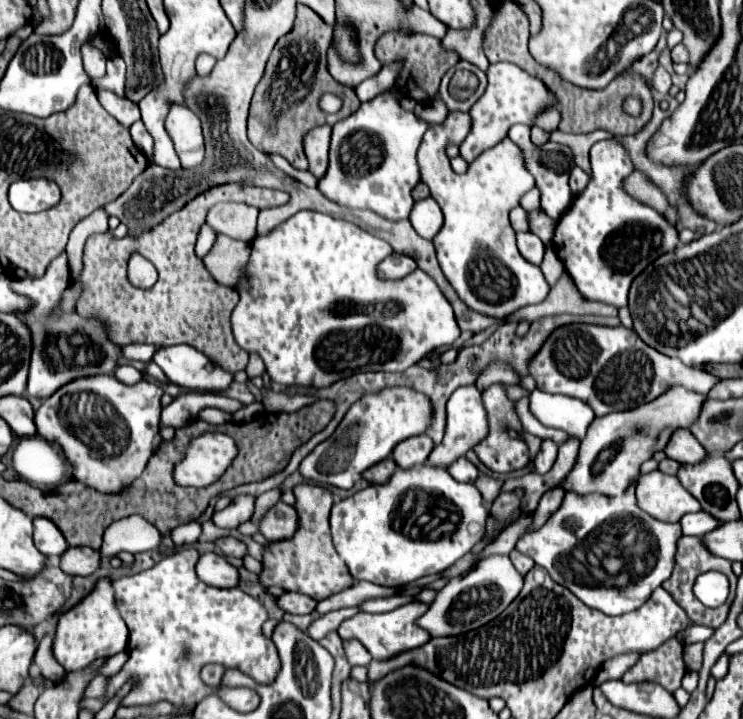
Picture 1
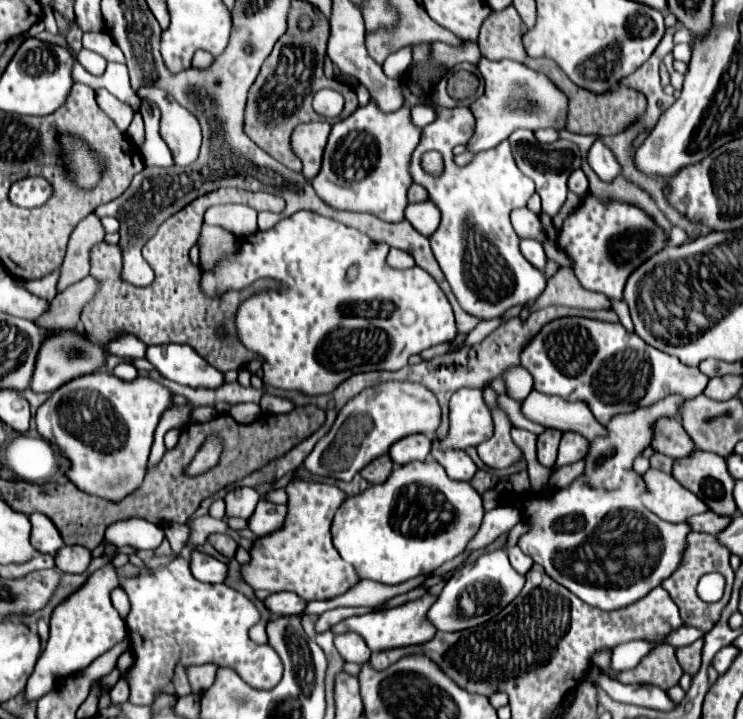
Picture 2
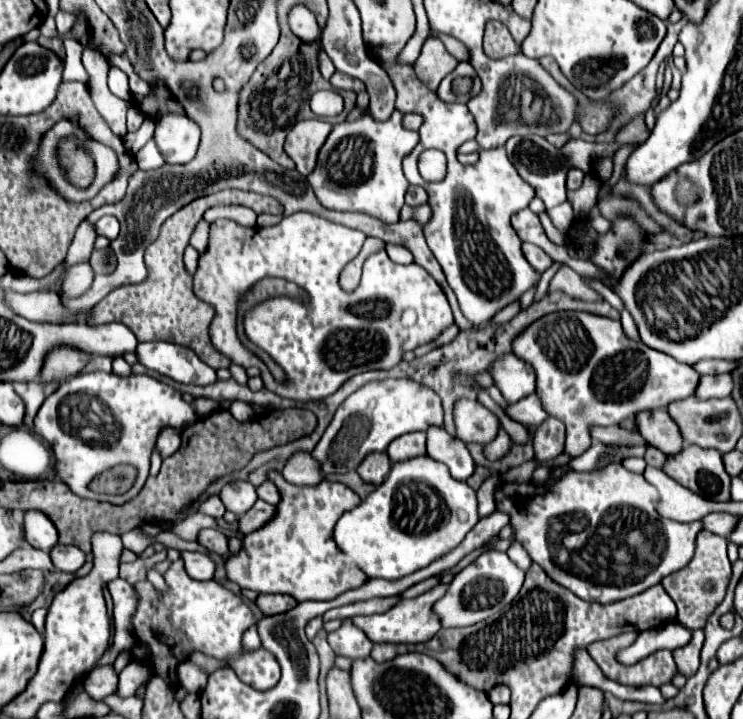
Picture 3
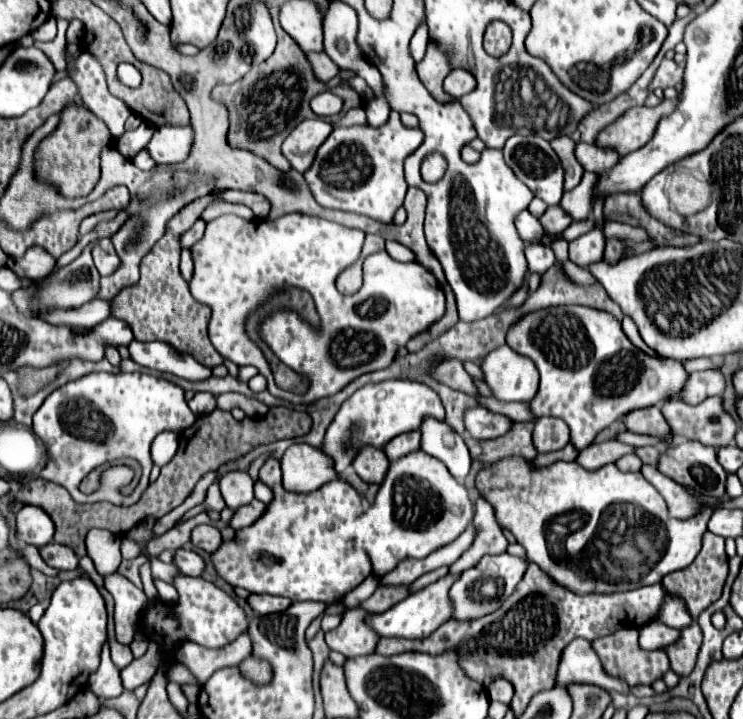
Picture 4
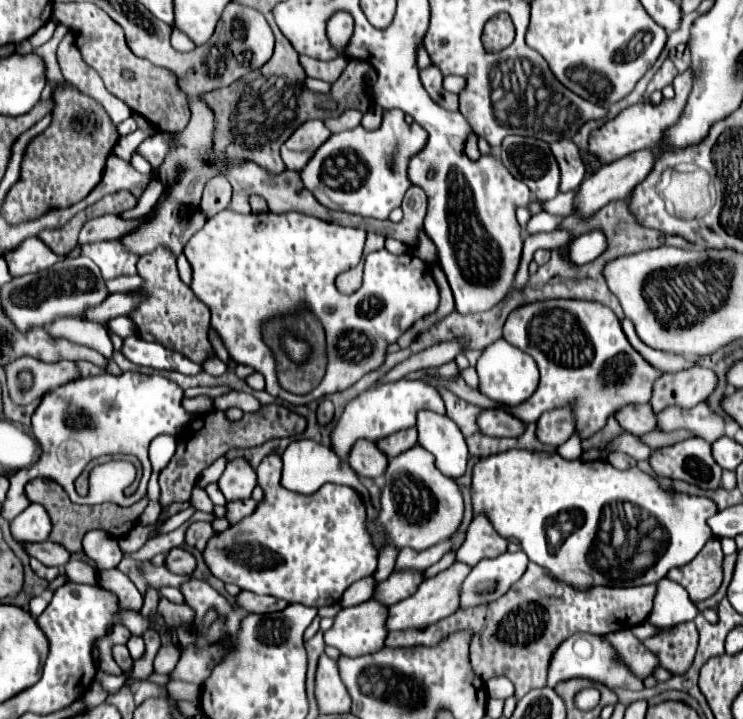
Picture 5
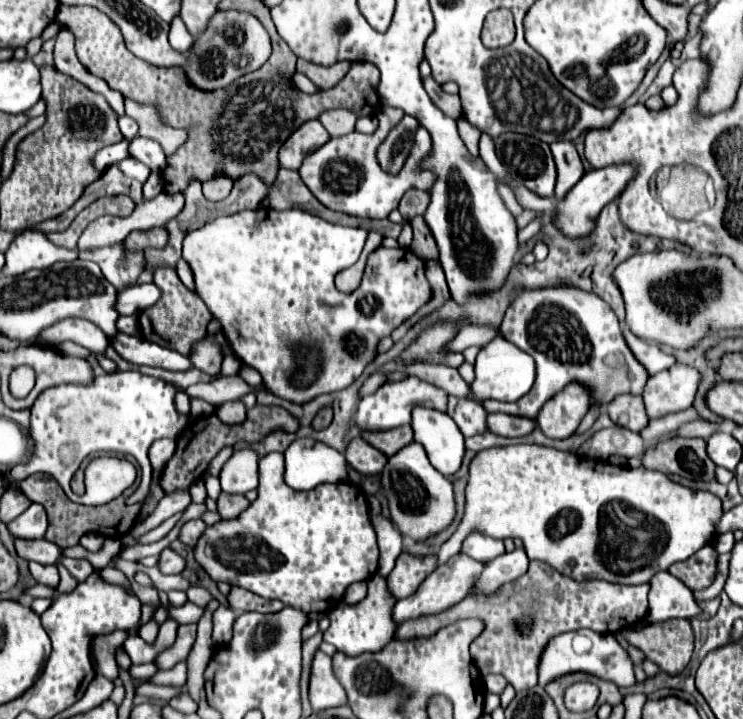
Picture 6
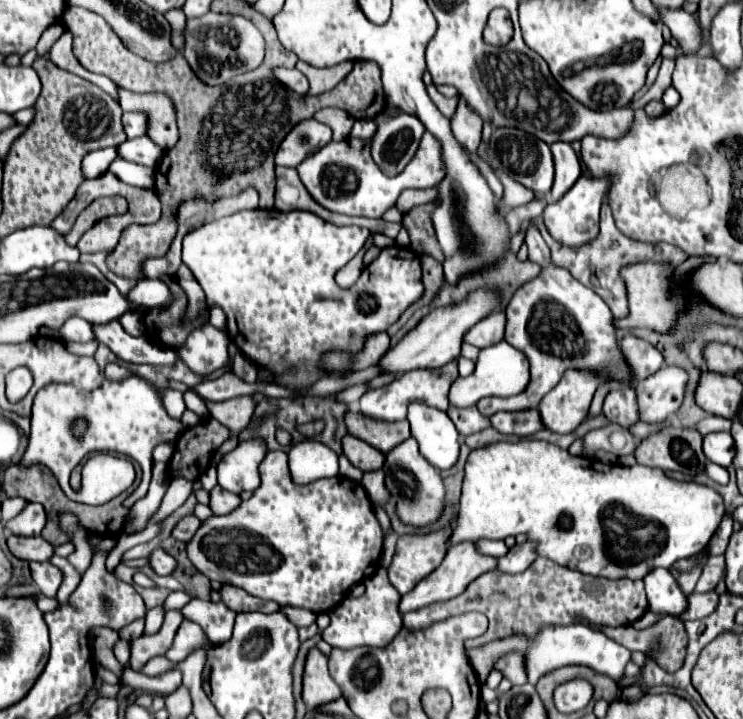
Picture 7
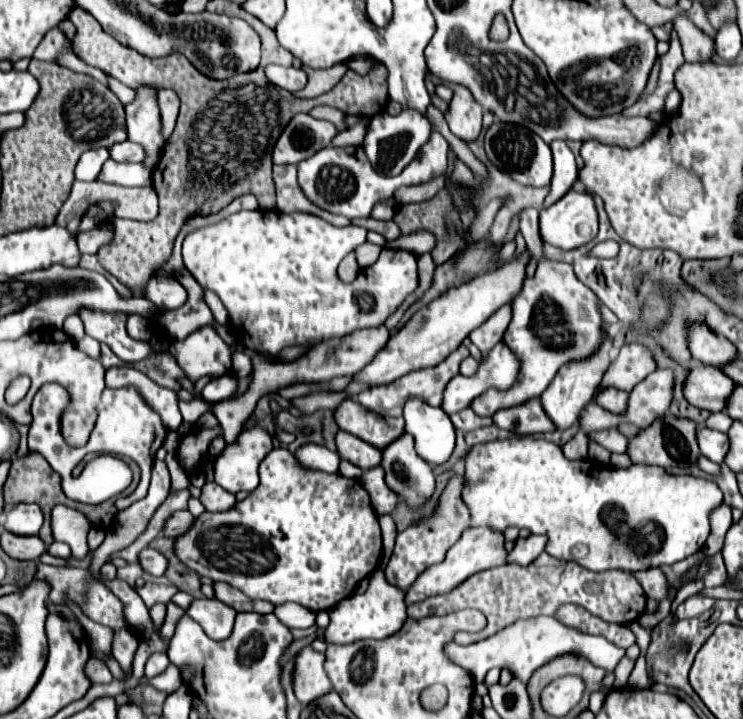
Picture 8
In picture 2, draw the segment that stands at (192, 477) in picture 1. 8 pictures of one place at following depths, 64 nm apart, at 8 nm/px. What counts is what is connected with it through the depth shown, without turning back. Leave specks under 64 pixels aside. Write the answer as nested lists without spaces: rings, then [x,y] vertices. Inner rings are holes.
[[[208,438],[208,442],[200,448],[198,456],[194,456],[192,464],[186,468],[186,472],[190,476],[196,476],[196,474],[202,474],[202,472],[210,470],[212,466],[218,464],[220,452],[222,452],[222,442],[218,438]]]

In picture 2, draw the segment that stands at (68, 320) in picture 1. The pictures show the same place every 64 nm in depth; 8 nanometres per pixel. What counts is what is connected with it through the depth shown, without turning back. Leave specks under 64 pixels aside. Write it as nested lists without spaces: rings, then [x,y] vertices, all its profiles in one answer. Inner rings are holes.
[[[58,270],[48,274],[48,276],[44,276],[44,278],[26,282],[24,288],[28,292],[32,290],[32,294],[36,294],[36,296],[44,296],[44,298],[52,300],[56,296],[56,282],[58,282]],[[60,330],[48,336],[48,340],[42,344],[30,386],[34,392],[54,392],[56,388],[60,388],[72,378],[100,370],[100,366],[104,364],[104,358],[106,358],[106,352],[98,342],[84,338],[76,330]]]

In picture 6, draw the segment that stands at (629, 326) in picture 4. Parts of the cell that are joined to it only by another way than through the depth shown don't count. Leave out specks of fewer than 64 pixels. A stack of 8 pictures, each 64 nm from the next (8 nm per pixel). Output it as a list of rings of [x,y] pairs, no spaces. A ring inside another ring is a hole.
[[[624,328],[624,340],[626,340],[630,352],[634,354],[634,358],[636,358],[636,360],[646,368],[648,376],[654,376],[656,372],[668,370],[670,366],[676,364],[674,356],[666,354],[666,352],[660,350],[656,344],[646,342],[646,340],[634,336],[628,328]]]

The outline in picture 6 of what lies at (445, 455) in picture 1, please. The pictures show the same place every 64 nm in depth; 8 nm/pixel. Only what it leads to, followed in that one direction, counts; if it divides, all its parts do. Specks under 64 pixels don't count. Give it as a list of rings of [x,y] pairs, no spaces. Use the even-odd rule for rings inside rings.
[[[488,414],[488,430],[500,436],[526,436],[536,428],[536,420],[510,414]]]

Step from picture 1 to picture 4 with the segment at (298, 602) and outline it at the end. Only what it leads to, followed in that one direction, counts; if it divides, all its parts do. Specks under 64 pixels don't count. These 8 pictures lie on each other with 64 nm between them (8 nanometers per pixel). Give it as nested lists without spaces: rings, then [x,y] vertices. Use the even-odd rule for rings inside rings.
[[[250,594],[246,598],[248,606],[258,612],[258,614],[274,614],[274,612],[284,612],[292,602],[288,598],[280,596],[268,596],[268,594]]]

